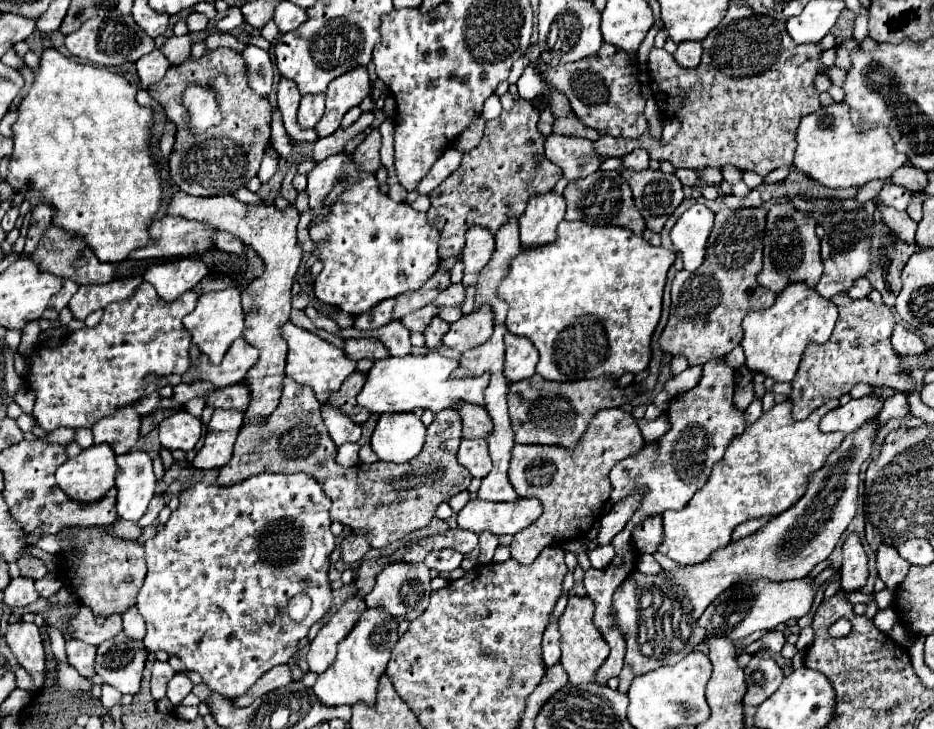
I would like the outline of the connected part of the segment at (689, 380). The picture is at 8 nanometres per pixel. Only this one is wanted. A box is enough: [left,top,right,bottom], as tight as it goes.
[664,366,702,396]

